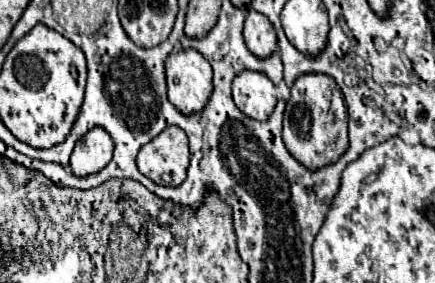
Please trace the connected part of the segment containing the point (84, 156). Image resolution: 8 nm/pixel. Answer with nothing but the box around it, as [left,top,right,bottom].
[70,127,114,177]

